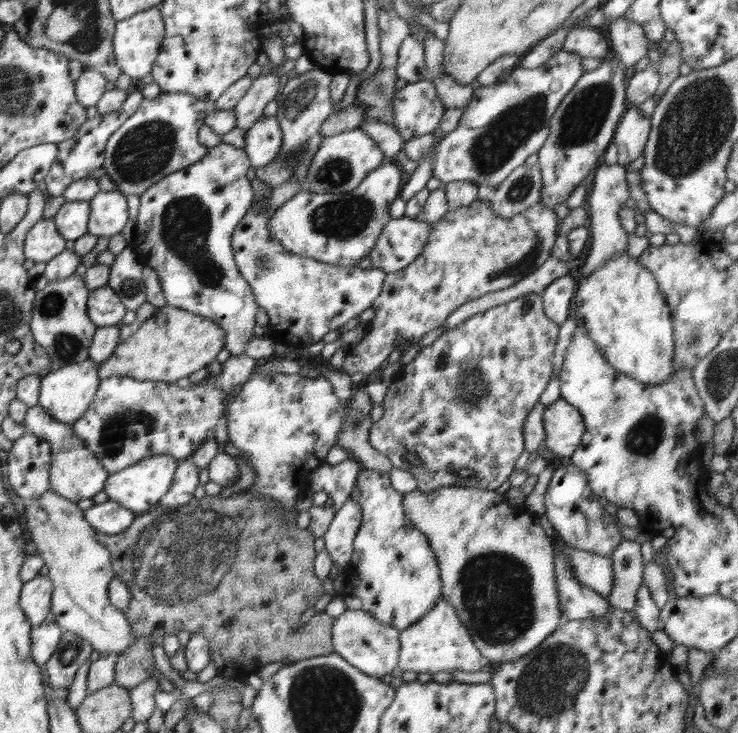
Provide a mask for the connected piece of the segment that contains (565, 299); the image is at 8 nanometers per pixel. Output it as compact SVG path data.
M568 274L554 280L541 292L546 316L559 326L572 316L576 286L572 276Z

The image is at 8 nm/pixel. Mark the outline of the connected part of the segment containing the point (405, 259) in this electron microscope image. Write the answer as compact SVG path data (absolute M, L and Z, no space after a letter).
M415 217L391 218L383 228L383 233L376 241L374 248L369 252L372 267L381 268L384 272L396 272L406 268L418 256L422 247L426 244L431 226L434 222L422 222Z

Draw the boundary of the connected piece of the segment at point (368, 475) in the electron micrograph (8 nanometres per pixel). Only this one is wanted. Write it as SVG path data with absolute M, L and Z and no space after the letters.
M362 469L351 499L360 505L362 525L353 540L345 588L339 595L347 610L365 610L378 622L404 630L443 596L436 555L426 535L407 520L403 496L392 488L389 473Z

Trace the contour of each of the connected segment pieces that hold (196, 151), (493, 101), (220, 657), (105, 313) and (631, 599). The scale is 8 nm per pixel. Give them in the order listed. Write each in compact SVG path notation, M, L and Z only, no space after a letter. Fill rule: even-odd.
M161 92L154 99L143 98L138 110L107 140L104 170L122 194L137 194L168 174L198 162L210 148L198 142L199 128L205 124L211 103L188 93Z
M560 50L538 68L522 68L520 64L513 68L506 81L477 88L469 100L458 126L445 134L433 152L432 174L442 184L454 181L469 181L472 185L491 186L496 189L505 178L526 158L538 152L549 135L549 122L564 97L572 90L578 79L584 74L582 57L576 53Z
M240 491L231 497L222 495L207 495L203 498L194 498L186 505L153 507L147 513L142 513L134 520L133 525L124 533L108 535L94 530L98 542L110 549L113 554L114 576L129 586L132 598L126 610L125 617L129 619L129 625L136 637L148 637L151 640L164 638L171 634L178 634L182 630L190 633L200 633L208 640L211 660L217 668L217 675L233 680L242 680L250 674L258 674L267 664L288 661L289 664L314 658L322 655L329 655L334 652L332 644L332 629L335 618L324 612L318 612L311 619L306 621L298 629L292 629L300 619L300 615L308 608L314 607L316 601L324 594L322 580L314 574L314 561L316 550L314 549L315 536L308 528L299 530L294 521L284 521L284 511L271 497L254 496L249 491Z
M106 285L89 291L87 315L97 327L116 326L126 312L124 305L113 287Z
M622 539L612 551L613 589L607 599L614 609L635 613L637 590L643 583L644 562L640 548L639 542Z

